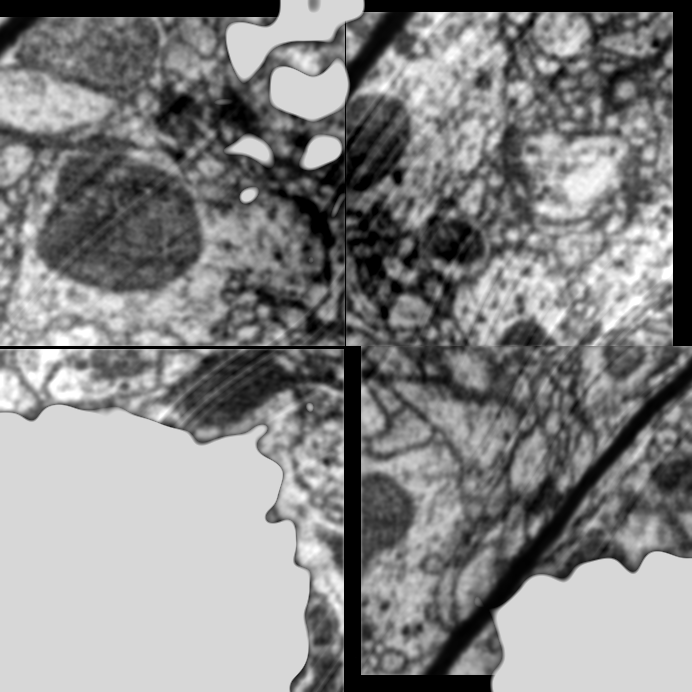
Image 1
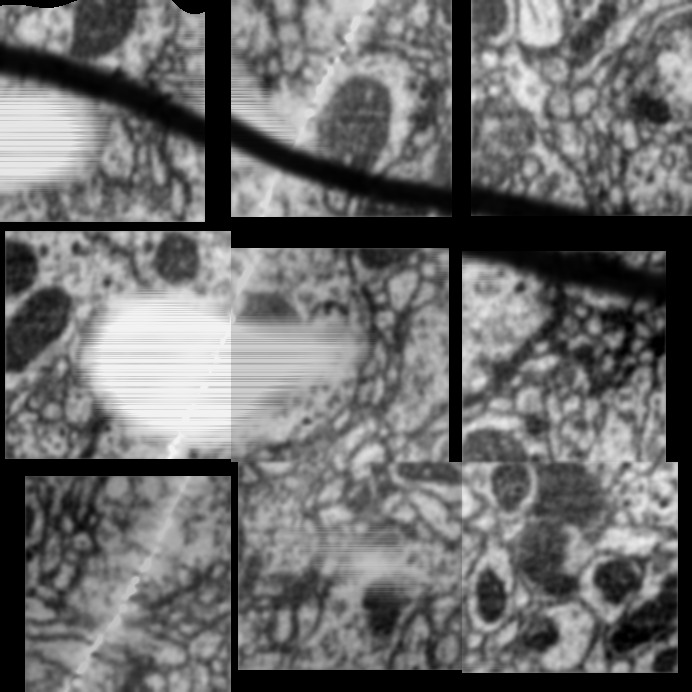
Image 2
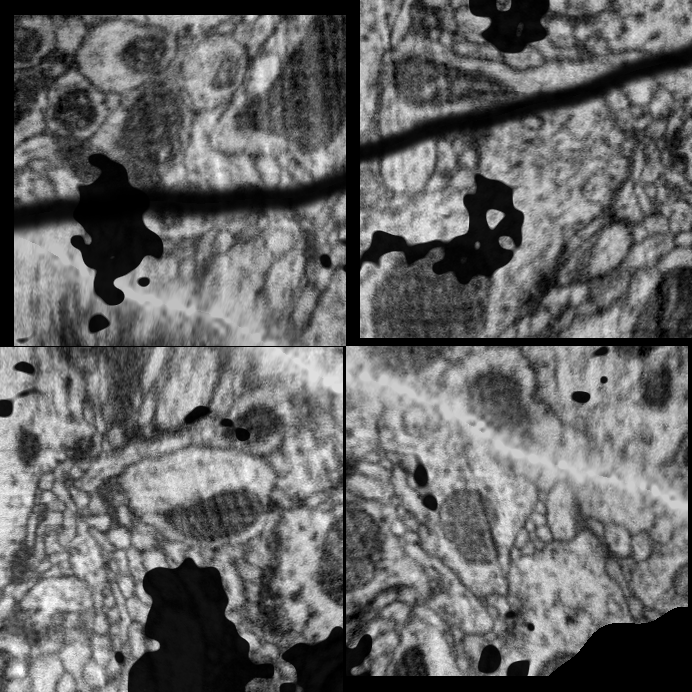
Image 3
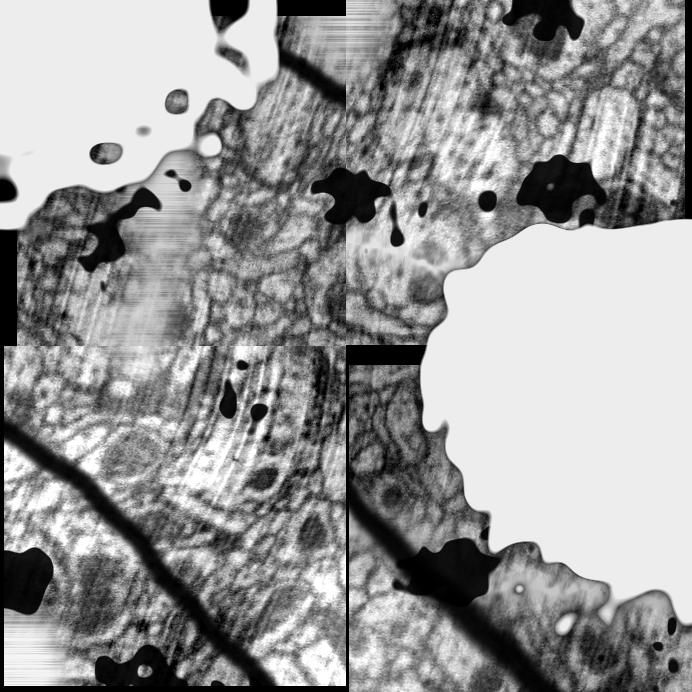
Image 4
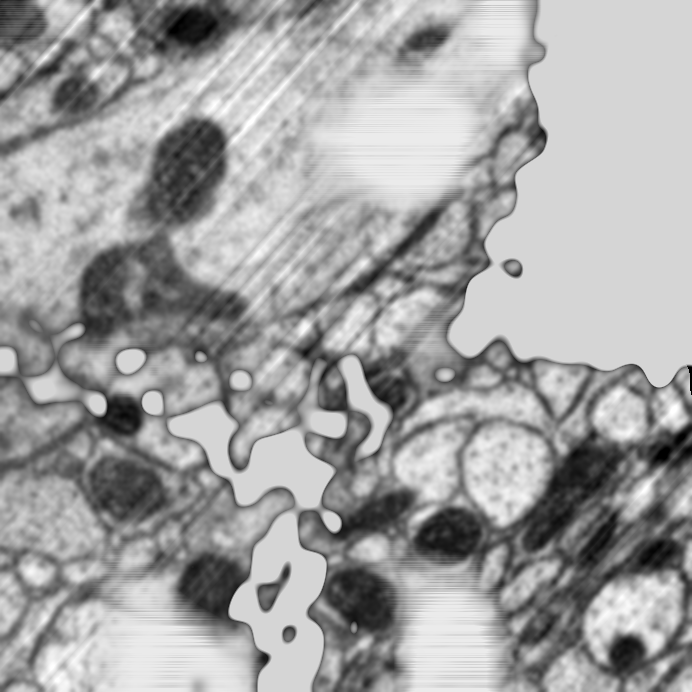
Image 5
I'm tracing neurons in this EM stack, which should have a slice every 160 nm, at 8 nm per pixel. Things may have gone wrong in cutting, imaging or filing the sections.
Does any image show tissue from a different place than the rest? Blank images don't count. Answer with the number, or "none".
5

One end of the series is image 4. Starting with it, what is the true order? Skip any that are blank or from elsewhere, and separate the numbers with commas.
4, 3, 2, 1

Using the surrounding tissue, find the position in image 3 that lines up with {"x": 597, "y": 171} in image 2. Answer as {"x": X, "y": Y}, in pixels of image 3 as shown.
{"x": 117, "y": 544}

